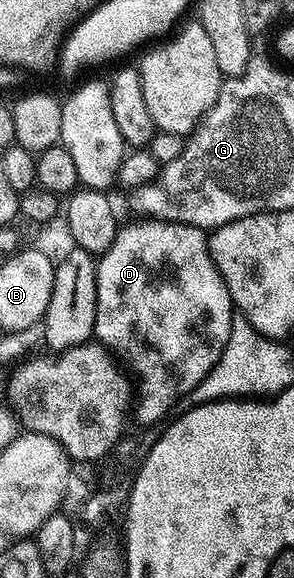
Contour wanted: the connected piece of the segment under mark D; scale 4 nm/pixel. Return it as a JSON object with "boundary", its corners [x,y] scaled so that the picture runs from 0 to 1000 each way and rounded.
{"boundary":[[[466,379],[459,382],[452,389],[439,389],[425,396],[408,394],[391,405],[384,420],[333,446],[323,462],[323,474],[330,476],[330,552],[323,554],[320,588],[367,606],[378,618],[432,645],[439,642],[459,651],[459,663],[452,656],[452,715],[459,708],[463,732],[486,735],[483,739],[527,739],[541,735],[537,728],[609,692],[619,690],[622,694],[643,687],[646,680],[711,649],[728,631],[752,621],[752,607],[765,600],[765,593],[779,593],[793,529],[779,503],[718,446],[718,436],[704,426],[711,410],[694,398],[585,382],[531,382],[524,379]]]}

